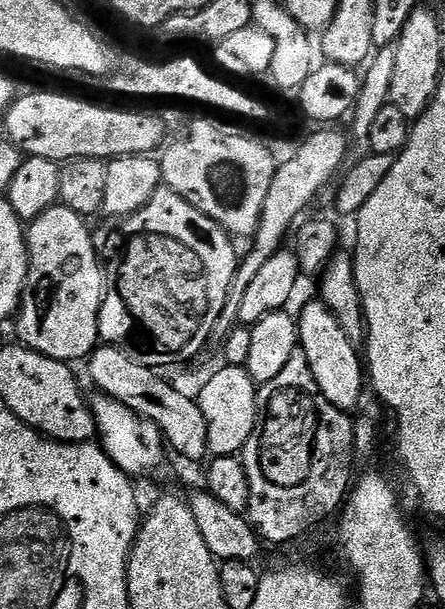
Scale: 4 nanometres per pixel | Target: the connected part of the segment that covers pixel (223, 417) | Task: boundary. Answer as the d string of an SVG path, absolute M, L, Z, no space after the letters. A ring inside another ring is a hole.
M225 364L198 394L198 402L206 419L208 452L218 457L239 454L246 447L256 422L256 390L258 388L247 368Z

